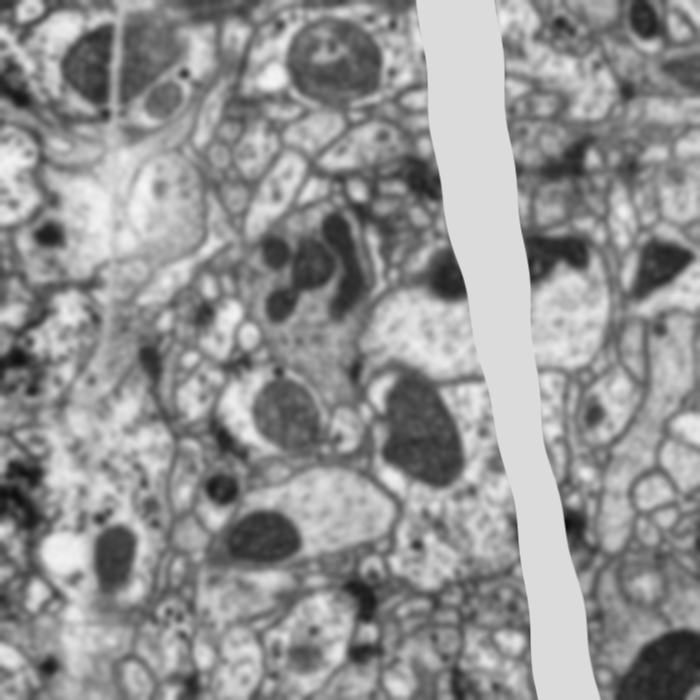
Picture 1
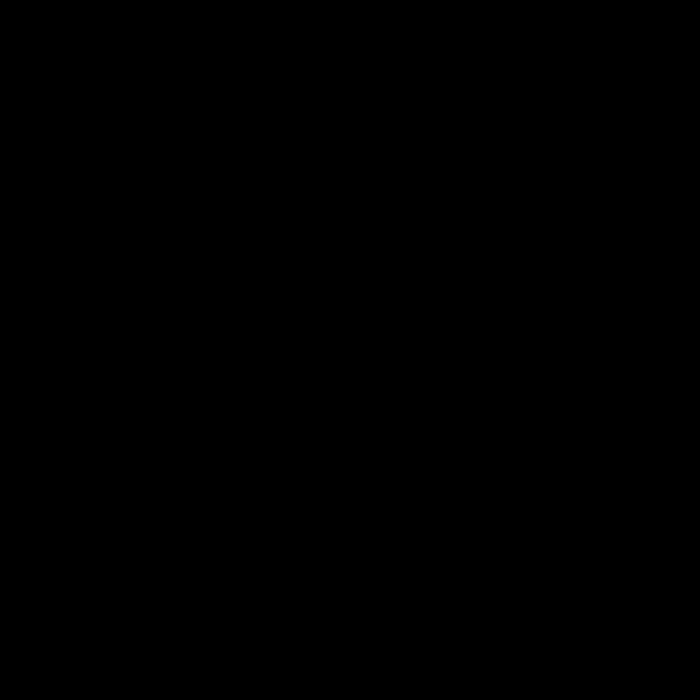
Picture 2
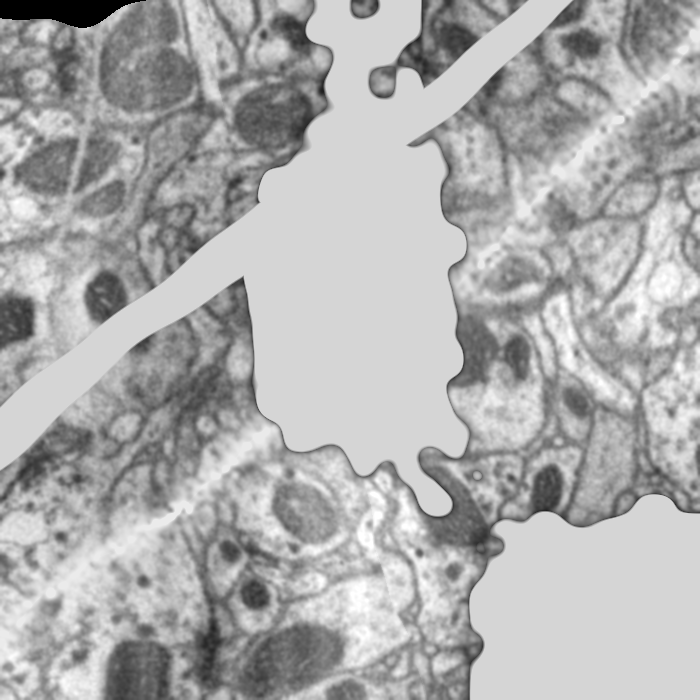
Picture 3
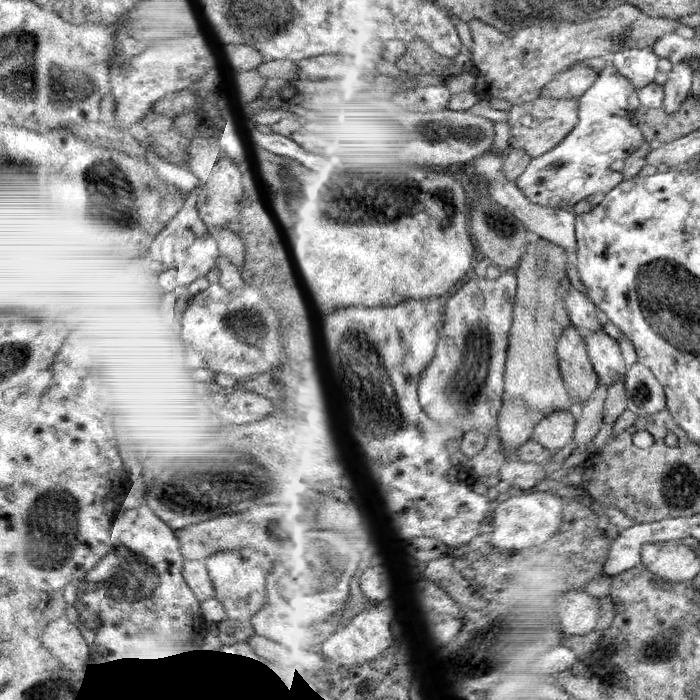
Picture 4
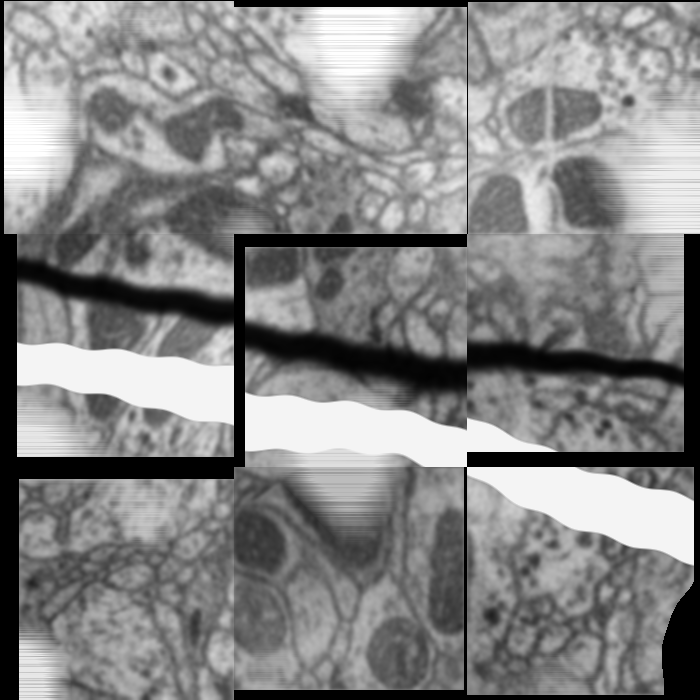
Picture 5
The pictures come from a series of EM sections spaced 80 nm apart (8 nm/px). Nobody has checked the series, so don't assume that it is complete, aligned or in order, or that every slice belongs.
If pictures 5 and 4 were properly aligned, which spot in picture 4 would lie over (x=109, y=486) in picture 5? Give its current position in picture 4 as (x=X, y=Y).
(x=443, y=481)

